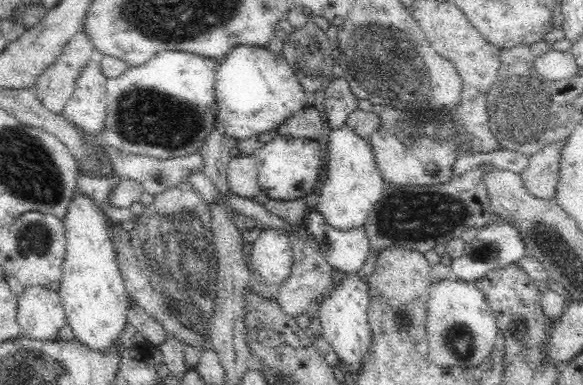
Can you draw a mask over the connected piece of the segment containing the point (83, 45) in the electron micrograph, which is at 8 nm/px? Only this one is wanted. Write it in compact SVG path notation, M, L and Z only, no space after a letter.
M83 30L75 34L52 64L47 66L47 70L38 76L34 87L38 101L50 112L62 114L82 68L96 56L97 52L89 36Z

